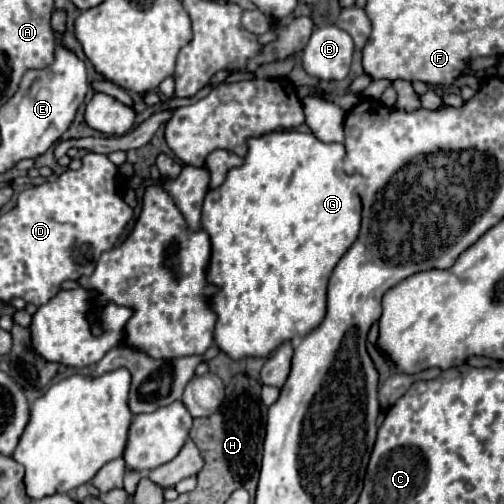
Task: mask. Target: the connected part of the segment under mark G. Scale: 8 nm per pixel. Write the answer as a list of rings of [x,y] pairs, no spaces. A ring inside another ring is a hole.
[[[274,131],[274,133],[262,135],[262,137],[256,137],[254,143],[248,143],[248,153],[244,157],[244,165],[234,167],[220,187],[210,189],[206,193],[204,207],[202,207],[202,229],[210,235],[210,243],[212,243],[212,259],[210,259],[210,267],[208,267],[208,281],[220,289],[212,297],[212,309],[218,315],[214,341],[232,359],[268,357],[280,343],[284,343],[296,335],[304,337],[314,327],[318,327],[318,323],[322,323],[322,319],[326,315],[326,285],[328,285],[330,273],[336,267],[336,263],[340,261],[340,257],[356,241],[358,231],[360,231],[362,203],[360,203],[360,197],[356,193],[360,177],[350,177],[344,173],[344,169],[342,169],[344,155],[346,155],[346,151],[344,151],[342,143],[322,143],[314,133]]]

